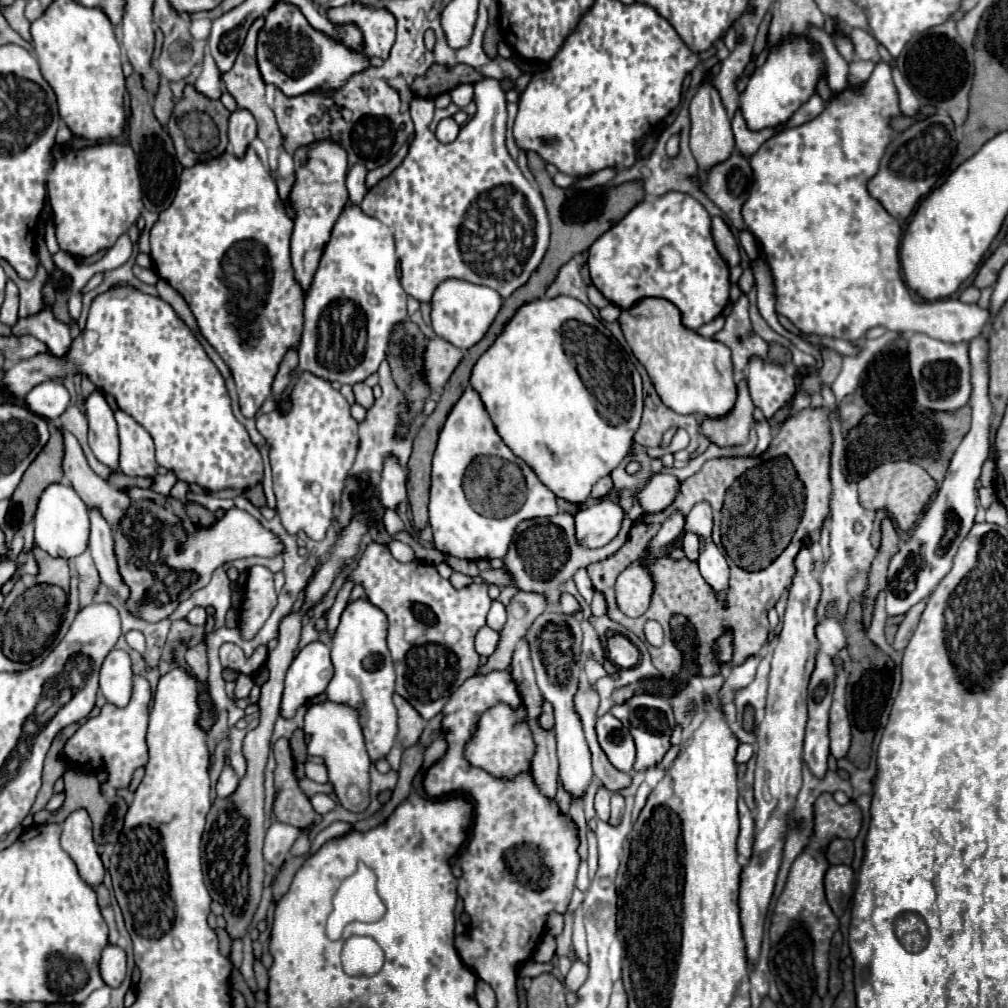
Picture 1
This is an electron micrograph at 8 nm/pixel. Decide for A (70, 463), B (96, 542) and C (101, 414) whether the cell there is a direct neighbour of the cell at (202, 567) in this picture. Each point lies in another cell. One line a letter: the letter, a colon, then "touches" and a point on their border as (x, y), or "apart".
A: touches (121, 519)
B: touches (118, 567)
C: apart

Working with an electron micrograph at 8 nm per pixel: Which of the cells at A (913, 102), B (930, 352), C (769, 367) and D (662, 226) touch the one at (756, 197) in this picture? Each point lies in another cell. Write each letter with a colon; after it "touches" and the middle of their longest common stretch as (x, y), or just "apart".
A: touches (897, 91)
B: touches (934, 338)
C: apart
D: apart

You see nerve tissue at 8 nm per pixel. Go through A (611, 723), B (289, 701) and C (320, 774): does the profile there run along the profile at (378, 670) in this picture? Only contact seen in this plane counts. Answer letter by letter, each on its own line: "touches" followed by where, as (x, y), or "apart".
A: apart
B: touches (333, 667)
C: apart

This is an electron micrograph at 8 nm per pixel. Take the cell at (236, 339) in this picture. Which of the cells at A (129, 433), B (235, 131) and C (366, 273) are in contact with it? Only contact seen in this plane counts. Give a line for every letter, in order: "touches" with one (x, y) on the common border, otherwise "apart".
A: apart
B: touches (237, 156)
C: touches (303, 320)

